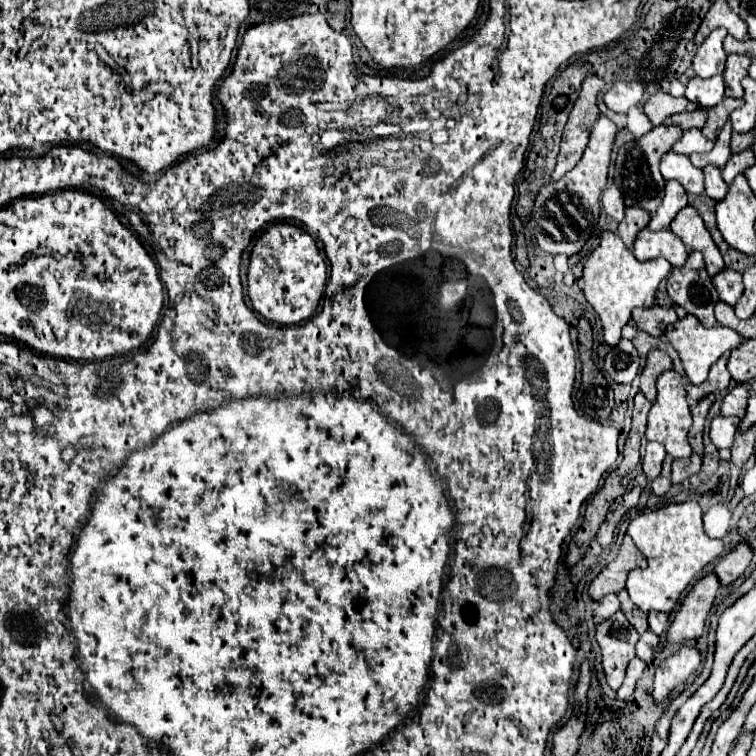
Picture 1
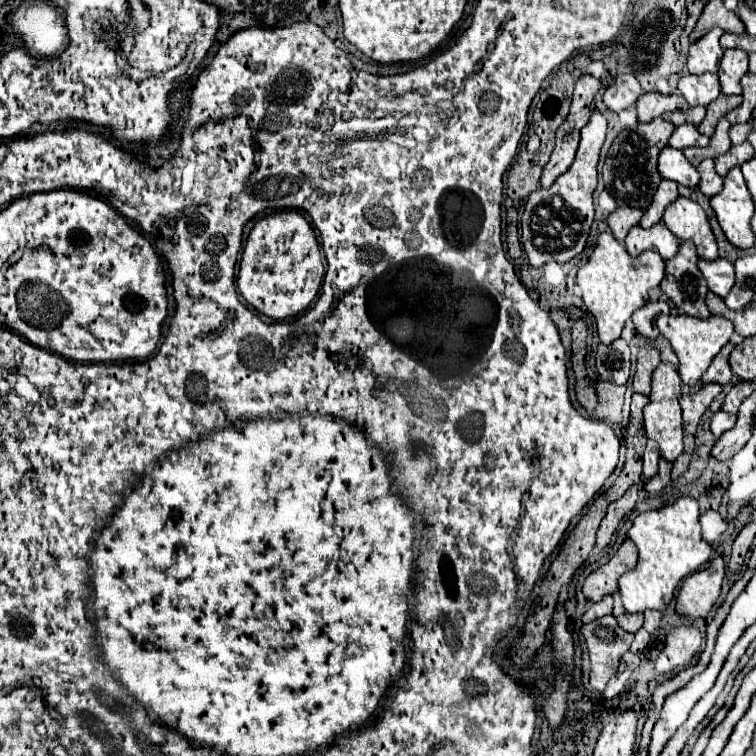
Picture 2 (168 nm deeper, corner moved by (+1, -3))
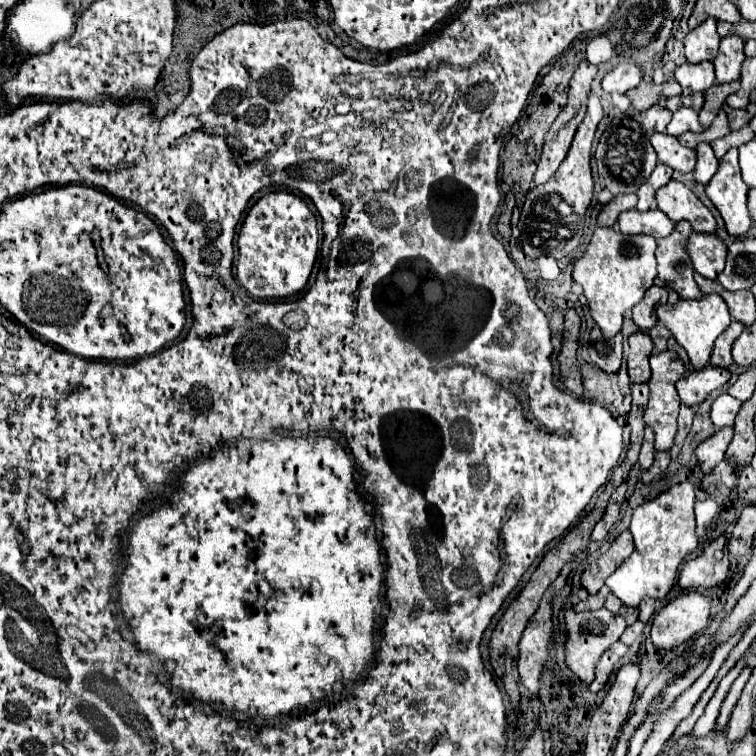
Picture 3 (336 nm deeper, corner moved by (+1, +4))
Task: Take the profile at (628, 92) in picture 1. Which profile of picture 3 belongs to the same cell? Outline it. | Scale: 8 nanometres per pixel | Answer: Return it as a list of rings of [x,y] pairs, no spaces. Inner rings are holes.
[[[619,64],[603,78],[603,90],[607,94],[625,94],[641,82],[641,70],[635,64]]]

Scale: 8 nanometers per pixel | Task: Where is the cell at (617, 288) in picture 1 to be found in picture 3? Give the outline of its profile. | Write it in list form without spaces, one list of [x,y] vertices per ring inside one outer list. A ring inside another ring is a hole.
[[[609,226],[595,228],[591,244],[573,266],[573,280],[583,286],[591,316],[603,336],[615,336],[621,330],[623,314],[631,310],[653,286],[653,280],[657,278],[655,248],[657,242],[651,236],[621,236]]]

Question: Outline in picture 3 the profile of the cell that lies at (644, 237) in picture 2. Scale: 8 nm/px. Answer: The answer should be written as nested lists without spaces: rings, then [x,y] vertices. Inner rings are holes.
[[[631,210],[631,212],[623,212],[623,216],[619,216],[619,230],[623,236],[635,236],[635,234],[647,234],[653,236],[655,240],[667,238],[673,232],[673,222],[661,212],[661,210],[647,210],[647,212],[639,212],[639,210]]]

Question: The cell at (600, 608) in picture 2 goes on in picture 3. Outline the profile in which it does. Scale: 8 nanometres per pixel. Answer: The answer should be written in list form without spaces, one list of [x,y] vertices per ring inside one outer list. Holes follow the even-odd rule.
[[[606,587],[603,588],[604,589],[601,590],[601,592],[597,593],[596,595],[592,595],[587,599],[586,604],[588,606],[588,610],[593,611],[604,606],[607,596],[610,592],[608,591],[608,589],[605,589]]]

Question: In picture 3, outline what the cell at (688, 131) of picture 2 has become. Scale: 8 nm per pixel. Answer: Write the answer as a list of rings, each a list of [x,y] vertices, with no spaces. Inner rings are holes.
[[[679,108],[673,112],[671,122],[667,124],[667,134],[681,136],[683,132],[703,132],[703,126],[697,120],[697,112],[691,108]]]

